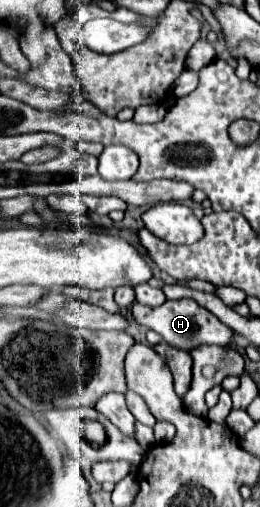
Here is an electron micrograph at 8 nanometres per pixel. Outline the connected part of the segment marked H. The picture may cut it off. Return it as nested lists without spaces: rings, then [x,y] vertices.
[[[181,298],[181,300],[165,300],[161,306],[143,306],[139,302],[135,302],[131,306],[133,312],[133,320],[137,324],[143,324],[147,328],[151,328],[153,332],[157,332],[165,344],[177,348],[177,350],[185,350],[191,352],[197,346],[203,344],[217,344],[217,346],[229,346],[235,330],[221,324],[221,320],[217,320],[215,314],[211,314],[209,310],[205,310],[203,306],[199,306],[197,302],[193,302],[191,298]]]

